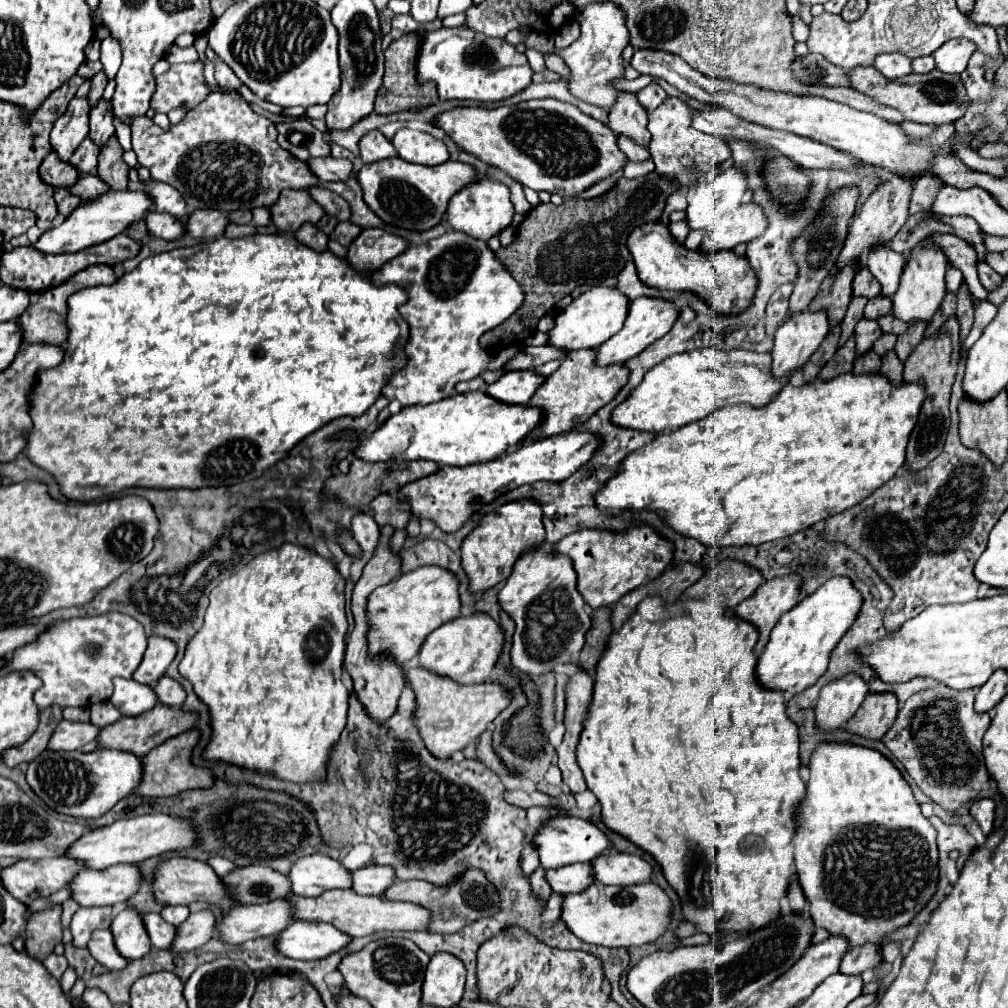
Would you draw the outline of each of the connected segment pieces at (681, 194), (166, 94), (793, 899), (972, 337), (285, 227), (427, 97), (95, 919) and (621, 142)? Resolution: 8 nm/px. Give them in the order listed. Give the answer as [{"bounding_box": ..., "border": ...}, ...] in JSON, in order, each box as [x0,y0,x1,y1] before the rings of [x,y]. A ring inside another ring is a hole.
[{"bounding_box":[660,187,689,225],"border":[[[682,187],[682,189],[678,189],[676,192],[670,195],[670,197],[667,199],[662,217],[660,218],[660,221],[663,224],[669,225],[671,223],[669,216],[673,211],[686,209],[688,206],[687,197],[689,190],[689,187]]]},{"bounding_box":[152,61,210,113],"border":[[[202,61],[172,65],[170,71],[156,77],[156,85],[158,89],[152,97],[152,107],[158,113],[168,113],[182,103],[194,107],[210,93],[206,87]]]},{"bounding_box":[788,883,806,911],"border":[[[792,883],[792,887],[790,887],[790,893],[788,893],[788,899],[790,899],[790,911],[804,911],[804,903],[806,903],[806,899],[804,899],[804,893],[802,893],[802,889],[796,885],[796,883]]]},{"bounding_box":[966,301,996,347],"border":[[[980,301],[978,309],[976,309],[976,321],[974,321],[974,327],[970,331],[970,335],[966,337],[966,347],[972,345],[984,331],[984,327],[996,317],[996,307],[990,303],[990,301]]]},{"bounding_box":[270,189,324,231],"border":[[[286,189],[280,193],[280,199],[270,207],[272,223],[282,231],[298,231],[304,223],[318,223],[324,217],[324,209],[310,197],[308,191]]]},{"bounding_box":[374,33,438,115],"border":[[[408,33],[408,35],[402,35],[400,39],[396,39],[384,53],[386,71],[384,71],[384,83],[376,97],[376,109],[374,109],[376,113],[390,115],[390,113],[398,113],[398,111],[422,111],[436,103],[438,95],[436,95],[436,87],[432,83],[418,87],[416,69],[414,69],[418,49],[420,49],[420,37],[416,37],[416,33]]]},{"bounding_box":[70,907,112,949],"border":[[[80,907],[70,923],[72,931],[72,945],[82,949],[86,947],[94,929],[108,929],[112,921],[110,907]]]},{"bounding_box":[618,135,650,163],"border":[[[618,135],[618,147],[628,155],[628,159],[632,159],[634,163],[650,159],[650,153],[642,147],[638,147],[636,143],[632,143],[632,139],[626,139],[624,135]]]}]

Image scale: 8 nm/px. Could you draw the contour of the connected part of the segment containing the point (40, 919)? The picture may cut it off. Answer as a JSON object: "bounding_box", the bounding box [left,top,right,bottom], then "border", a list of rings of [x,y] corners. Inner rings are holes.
{"bounding_box":[26,905,62,961],"border":[[[60,905],[34,913],[26,927],[26,953],[38,961],[44,961],[54,947],[62,941]]]}

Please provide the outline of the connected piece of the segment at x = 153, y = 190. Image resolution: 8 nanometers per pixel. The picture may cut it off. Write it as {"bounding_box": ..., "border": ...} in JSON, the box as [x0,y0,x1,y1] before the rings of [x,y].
{"bounding_box":[144,181,188,219],"border":[[[150,181],[148,185],[144,185],[144,189],[152,197],[156,211],[166,211],[166,213],[170,213],[174,217],[180,217],[180,219],[188,217],[186,203],[184,203],[182,195],[172,185],[164,185],[164,183],[158,183],[158,181]]]}

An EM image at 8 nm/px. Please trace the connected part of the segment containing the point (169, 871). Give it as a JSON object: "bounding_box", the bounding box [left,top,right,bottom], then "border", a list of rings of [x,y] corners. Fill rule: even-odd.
{"bounding_box":[152,857,236,911],"border":[[[172,857],[168,861],[160,861],[154,879],[152,879],[152,895],[154,901],[160,905],[188,905],[192,901],[206,901],[218,905],[222,911],[228,911],[236,903],[232,903],[228,889],[222,885],[220,877],[202,861],[188,859],[188,857]]]}

